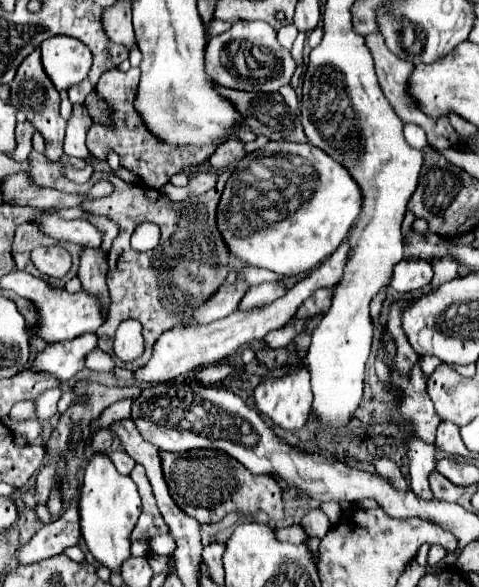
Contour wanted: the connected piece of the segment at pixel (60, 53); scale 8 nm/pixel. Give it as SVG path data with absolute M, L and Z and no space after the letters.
M53 36L41 42L43 68L57 90L67 90L85 80L93 64L91 50L77 38Z

